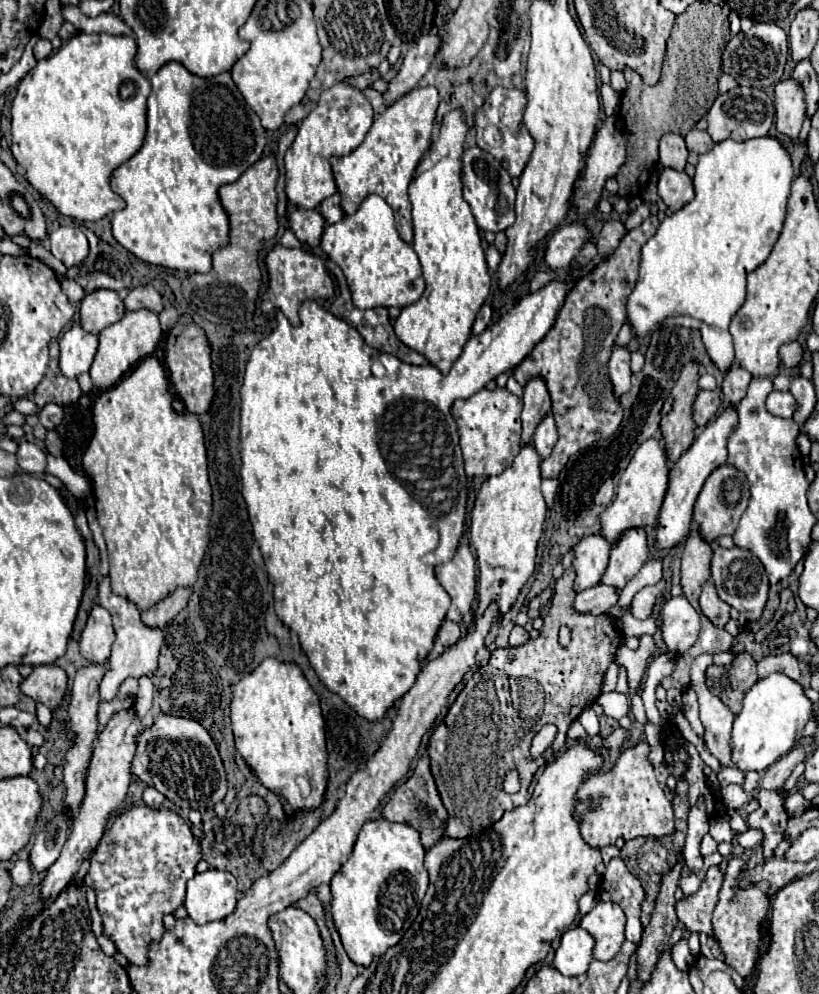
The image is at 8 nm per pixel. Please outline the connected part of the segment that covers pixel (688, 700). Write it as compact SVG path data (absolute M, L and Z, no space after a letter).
M686 688L682 692L682 714L688 718L692 730L698 736L702 736L704 734L704 726L702 726L702 722L698 718L698 702L696 702L696 694L694 694L692 688Z

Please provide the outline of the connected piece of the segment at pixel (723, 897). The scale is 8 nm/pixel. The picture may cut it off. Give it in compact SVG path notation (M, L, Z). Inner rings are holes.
M732 856L728 860L726 870L724 870L724 882L722 882L722 888L718 894L718 904L712 912L714 936L720 942L722 952L726 954L726 964L732 966L740 976L748 976L756 966L758 948L760 948L758 928L768 910L768 898L762 888L758 888L758 886L738 888L736 882L740 880L740 874L744 874L744 866L746 866L746 860L740 856Z

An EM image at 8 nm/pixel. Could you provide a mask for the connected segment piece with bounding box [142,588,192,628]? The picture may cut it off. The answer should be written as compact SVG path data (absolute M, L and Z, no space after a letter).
M180 588L174 590L172 594L168 594L168 598L160 600L156 606L152 606L150 610L142 612L142 622L146 626L158 626L164 628L190 600L192 596L192 588Z

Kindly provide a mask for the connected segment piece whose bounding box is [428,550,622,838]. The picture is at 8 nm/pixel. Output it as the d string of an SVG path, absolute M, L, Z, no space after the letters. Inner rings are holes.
M568 550L562 558L564 576L556 580L540 638L528 640L518 648L496 648L488 664L480 666L464 684L446 718L430 736L428 756L432 776L450 814L446 836L466 838L480 834L498 822L504 812L524 806L538 762L548 762L550 756L564 748L566 730L572 724L572 712L576 720L602 692L604 674L622 644L622 630L616 628L610 614L594 616L572 610L576 598L576 590L572 590L576 578L572 562L574 550ZM560 626L572 630L572 642L568 648L558 644ZM546 724L558 726L558 734L540 760L534 760L530 756L530 744L538 728ZM510 770L516 770L520 778L520 790L516 794L504 792L504 776Z

